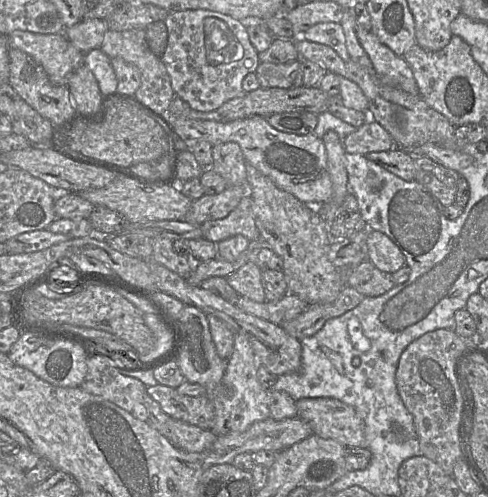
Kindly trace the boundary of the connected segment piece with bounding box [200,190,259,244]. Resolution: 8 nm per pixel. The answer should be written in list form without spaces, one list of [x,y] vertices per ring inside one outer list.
[[[246,190],[245,196],[237,207],[225,218],[207,221],[200,225],[202,238],[215,244],[236,235],[242,235],[249,241],[259,239],[259,232],[252,215],[251,206],[251,197]]]

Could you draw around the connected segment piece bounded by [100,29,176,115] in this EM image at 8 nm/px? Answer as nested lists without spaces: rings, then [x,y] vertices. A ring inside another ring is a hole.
[[[133,29],[127,31],[107,30],[104,34],[100,50],[110,59],[121,58],[126,63],[136,66],[141,74],[141,84],[134,97],[148,109],[156,113],[166,115],[168,107],[176,96],[171,86],[171,79],[161,58],[150,50],[146,38],[145,29]]]

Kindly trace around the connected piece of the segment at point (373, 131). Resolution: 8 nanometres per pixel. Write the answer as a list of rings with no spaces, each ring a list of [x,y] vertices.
[[[366,122],[343,139],[346,153],[366,155],[397,148],[391,135],[378,122]]]

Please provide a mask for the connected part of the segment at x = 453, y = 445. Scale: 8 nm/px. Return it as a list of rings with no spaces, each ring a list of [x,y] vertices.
[[[437,329],[428,332],[410,343],[402,352],[395,375],[398,393],[414,419],[421,456],[425,456],[437,463],[450,475],[452,475],[455,463],[460,458],[464,458],[463,441],[460,441],[463,397],[461,388],[455,378],[455,369],[458,361],[470,349],[468,341],[458,336],[453,330]]]

